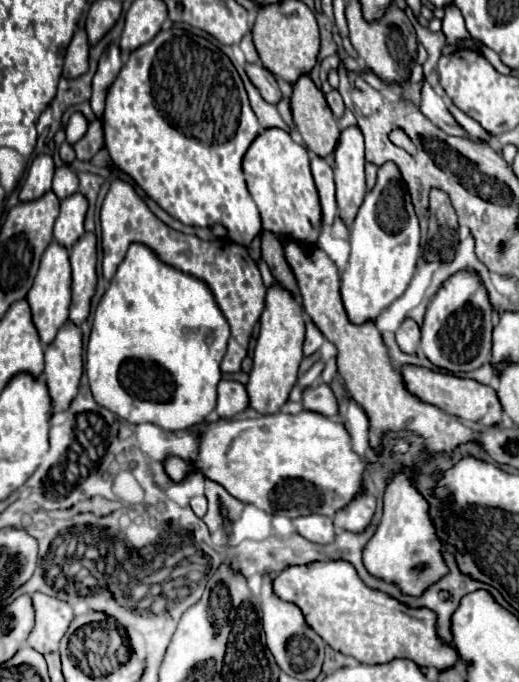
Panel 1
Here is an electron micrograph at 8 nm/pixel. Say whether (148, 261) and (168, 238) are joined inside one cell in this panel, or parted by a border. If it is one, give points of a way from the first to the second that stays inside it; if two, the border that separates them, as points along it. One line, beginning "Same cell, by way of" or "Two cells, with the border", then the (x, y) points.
Two cells, with the border (110, 281), (115, 275), (120, 261), (123, 261), (128, 245), (131, 242), (140, 242), (152, 248), (163, 262), (206, 282), (211, 287), (217, 304)

